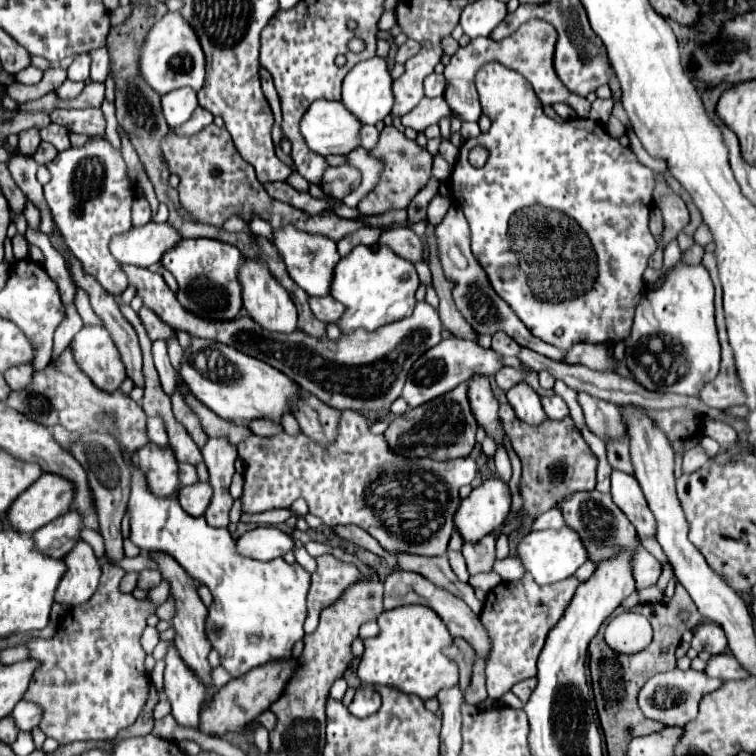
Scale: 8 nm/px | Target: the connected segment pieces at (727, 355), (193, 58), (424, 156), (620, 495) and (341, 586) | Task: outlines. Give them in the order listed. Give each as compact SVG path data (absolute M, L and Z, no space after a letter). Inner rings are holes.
M711 251L705 253L703 265L709 269L711 279L715 283L715 319L717 319L717 331L719 331L719 343L721 343L723 359L721 359L721 371L717 375L717 379L707 383L701 389L699 397L709 407L729 409L729 407L735 407L735 405L743 405L745 403L745 393L741 393L741 381L737 377L733 349L727 341L725 317L723 317L723 299L721 299L721 283L719 283L719 273L717 273L717 259L713 257Z
M167 13L161 21L157 21L145 39L141 53L139 53L139 69L145 81L159 93L165 95L179 87L193 87L195 91L201 89L205 81L205 53L193 27L181 17L181 13Z
M385 127L381 131L379 143L371 151L371 155L383 159L385 161L385 169L381 173L379 185L365 199L361 199L361 203L357 205L357 211L363 213L363 215L381 215L381 213L387 213L391 209L407 209L407 205L411 203L415 193L431 177L433 157L429 155L429 151L425 147L421 147L415 141L407 139L397 127Z
M613 471L611 473L611 495L615 505L627 515L627 519L635 525L639 539L655 537L655 521L653 513L649 513L647 501L637 485L637 479L633 475Z
M319 555L317 569L311 575L307 603L323 603L323 607L329 607L357 581L361 581L361 571L353 563L345 563L333 555Z

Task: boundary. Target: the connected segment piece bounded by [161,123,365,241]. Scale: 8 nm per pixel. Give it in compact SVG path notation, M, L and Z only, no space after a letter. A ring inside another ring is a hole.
M211 123L193 135L177 135L175 129L169 129L169 133L161 141L161 149L163 149L163 157L167 161L169 171L179 175L181 179L177 187L181 207L199 223L221 227L231 215L239 215L245 223L249 223L253 215L257 215L265 219L273 229L281 229L281 225L297 225L297 229L301 231L323 233L325 237L331 237L333 241L339 241L347 233L365 225L351 219L341 219L337 215L321 213L321 215L309 217L287 203L269 199L263 185L257 181L253 167L237 153L233 139L229 137L229 131L225 127L217 127Z

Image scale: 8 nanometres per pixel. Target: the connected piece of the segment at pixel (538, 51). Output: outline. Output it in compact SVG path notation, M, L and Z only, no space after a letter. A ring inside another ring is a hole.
M541 19L525 21L525 25L521 25L513 35L505 37L503 41L493 41L489 37L471 39L471 43L461 47L451 57L449 65L445 67L445 79L447 79L445 99L451 107L451 111L455 115L459 115L461 121L477 121L481 117L479 95L475 89L475 73L483 65L487 65L491 61L499 61L507 69L519 71L533 85L533 89L535 89L535 93L543 105L553 105L553 103L563 101L577 113L577 117L589 117L591 103L585 97L577 97L575 93L569 93L569 89L565 89L565 85L561 83L561 79L557 77L557 73L553 69L555 43L557 43L557 31L553 29L553 25L549 25L547 21L541 21Z

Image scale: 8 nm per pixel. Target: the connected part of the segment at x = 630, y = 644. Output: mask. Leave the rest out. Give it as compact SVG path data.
M625 611L615 617L605 629L605 641L615 651L615 655L637 653L651 643L653 630L647 617Z

